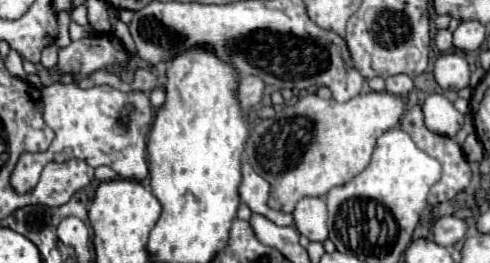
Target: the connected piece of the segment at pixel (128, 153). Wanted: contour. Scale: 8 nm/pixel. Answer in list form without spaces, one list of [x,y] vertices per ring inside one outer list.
[[[50,84],[50,86],[46,86],[46,88],[42,88],[42,104],[44,104],[44,108],[42,108],[42,116],[44,116],[44,122],[54,130],[54,142],[52,142],[52,146],[50,146],[50,156],[52,156],[52,160],[54,162],[64,162],[64,160],[70,160],[70,158],[80,158],[80,160],[84,160],[88,166],[92,166],[92,168],[96,168],[96,166],[102,166],[102,164],[106,164],[106,166],[110,166],[118,176],[122,176],[122,178],[130,178],[130,180],[144,180],[146,176],[148,176],[148,164],[146,164],[146,134],[148,134],[148,130],[150,130],[150,100],[148,100],[148,96],[144,94],[144,92],[120,92],[120,90],[116,90],[116,88],[112,88],[112,86],[94,86],[94,88],[88,88],[88,90],[84,90],[84,88],[78,88],[78,86],[74,86],[74,84]]]

